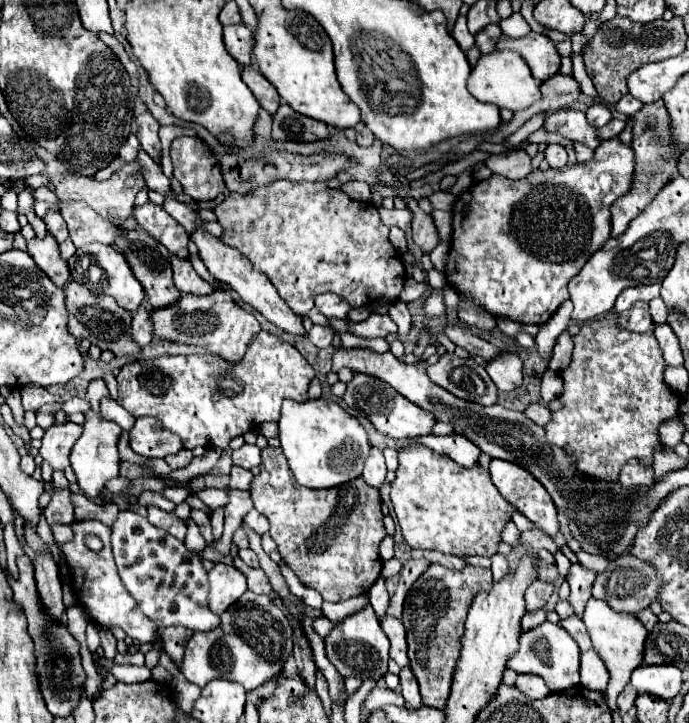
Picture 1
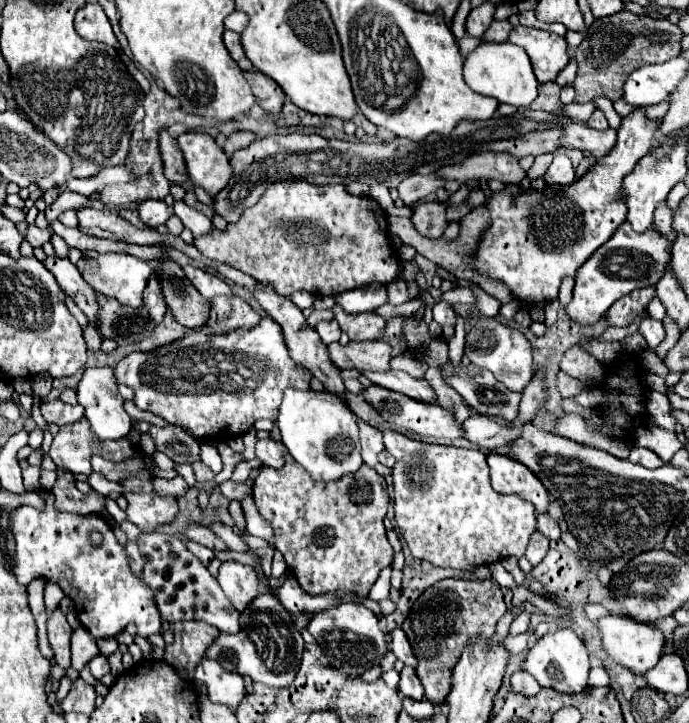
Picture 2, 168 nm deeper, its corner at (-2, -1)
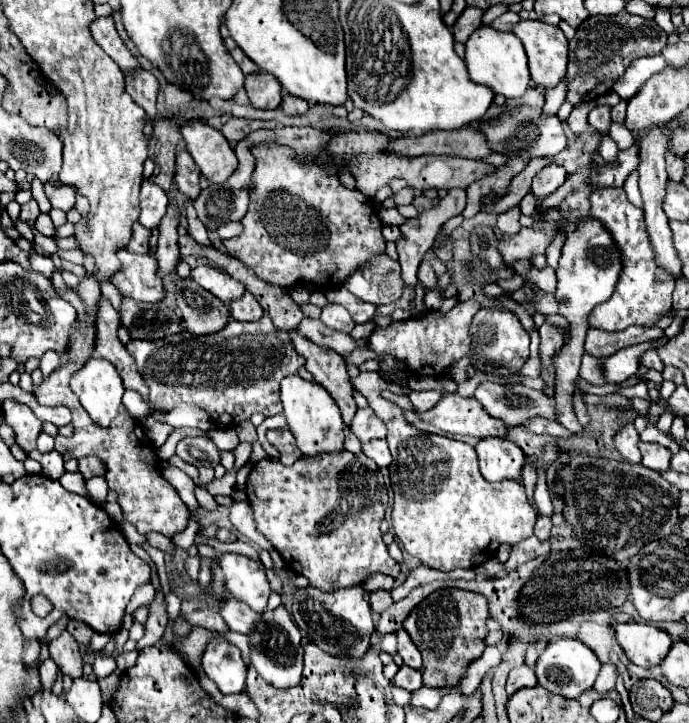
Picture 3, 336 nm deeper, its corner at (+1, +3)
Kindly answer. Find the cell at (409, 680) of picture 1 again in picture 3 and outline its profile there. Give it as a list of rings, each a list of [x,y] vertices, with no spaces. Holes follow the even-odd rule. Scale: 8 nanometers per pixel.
[[[404,664],[404,666],[400,666],[400,670],[392,682],[394,682],[394,686],[400,686],[408,692],[414,692],[422,686],[422,674],[420,674],[420,670],[412,670],[410,666]]]

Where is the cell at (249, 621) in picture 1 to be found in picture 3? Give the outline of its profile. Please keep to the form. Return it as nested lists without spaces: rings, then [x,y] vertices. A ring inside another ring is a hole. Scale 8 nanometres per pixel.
[[[284,606],[262,612],[262,620],[254,624],[250,638],[250,666],[274,688],[292,688],[302,676],[302,646],[300,630]]]

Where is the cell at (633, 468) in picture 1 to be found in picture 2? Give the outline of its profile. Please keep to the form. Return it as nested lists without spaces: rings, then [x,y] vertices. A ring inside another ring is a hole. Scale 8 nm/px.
[[[633,448],[629,460],[631,460],[631,462],[637,462],[637,464],[641,464],[641,466],[645,466],[645,468],[659,468],[659,466],[665,464],[665,462],[663,462],[655,452],[651,452],[649,448]]]

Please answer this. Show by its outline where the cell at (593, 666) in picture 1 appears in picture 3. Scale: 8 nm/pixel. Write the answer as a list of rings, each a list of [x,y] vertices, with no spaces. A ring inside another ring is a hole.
[[[602,664],[600,674],[598,674],[596,682],[594,682],[594,690],[608,692],[608,690],[614,688],[614,684],[616,684],[616,670],[614,670],[614,666],[612,664]]]

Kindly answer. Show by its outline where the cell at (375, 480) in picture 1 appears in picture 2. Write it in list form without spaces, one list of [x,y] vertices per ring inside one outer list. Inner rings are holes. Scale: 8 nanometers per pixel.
[[[359,420],[359,442],[361,442],[361,456],[367,466],[377,464],[377,454],[385,448],[383,434],[375,426]]]

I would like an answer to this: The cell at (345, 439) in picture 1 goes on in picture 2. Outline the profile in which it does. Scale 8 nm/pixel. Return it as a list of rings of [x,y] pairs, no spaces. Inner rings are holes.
[[[285,390],[279,408],[277,426],[289,454],[307,470],[315,480],[337,480],[343,474],[359,470],[363,464],[359,446],[359,428],[353,412],[329,392],[313,390]]]

